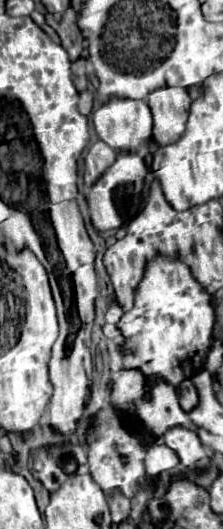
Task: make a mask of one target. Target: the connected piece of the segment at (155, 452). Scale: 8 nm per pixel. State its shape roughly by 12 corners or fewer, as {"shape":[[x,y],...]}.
{"shape":[[166,444],[150,446],[146,472],[158,476],[178,466],[178,456]]}

